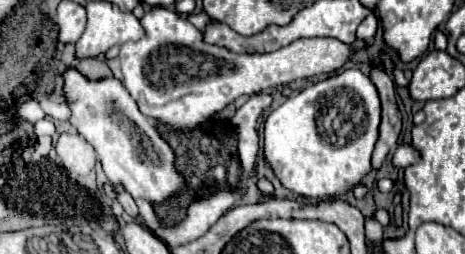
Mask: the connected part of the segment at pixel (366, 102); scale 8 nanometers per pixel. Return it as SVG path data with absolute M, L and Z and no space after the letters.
M348 68L340 74L334 74L318 84L312 84L308 88L304 88L300 94L288 98L282 106L278 106L276 110L270 112L270 116L264 122L264 162L266 166L272 168L274 176L280 180L280 184L284 188L288 188L290 192L304 196L304 198L312 198L312 200L324 200L324 198L338 198L342 194L346 194L352 186L356 186L370 170L372 170L372 152L374 152L374 144L378 138L378 126L380 126L380 98L376 92L376 86L372 84L372 80L368 76L364 76L360 70L356 68Z

